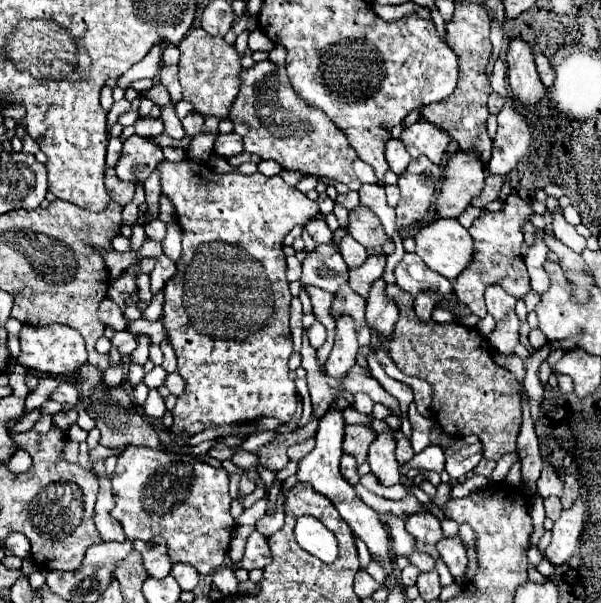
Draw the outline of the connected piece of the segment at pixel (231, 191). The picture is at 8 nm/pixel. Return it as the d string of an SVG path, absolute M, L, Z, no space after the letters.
M185 158L181 162L169 162L163 160L157 166L159 178L161 178L161 192L167 196L177 212L177 222L183 228L183 252L177 262L177 272L173 278L167 280L163 294L163 316L161 322L167 330L167 336L173 344L173 350L177 354L177 372L185 380L185 392L177 398L177 404L173 408L173 434L177 436L193 436L197 432L217 428L217 426L229 426L229 424L245 424L263 416L275 416L283 422L289 422L295 414L295 382L289 378L289 356L293 352L293 342L291 342L291 328L289 328L289 302L291 302L291 292L289 292L289 282L285 278L285 254L283 254L283 238L289 234L291 228L295 226L305 226L309 220L313 220L319 214L319 206L315 200L309 200L303 192L299 192L293 186L287 186L281 176L263 176L259 172L245 176L239 172L229 172L229 174L219 174L211 170L203 162L195 162L191 158Z

